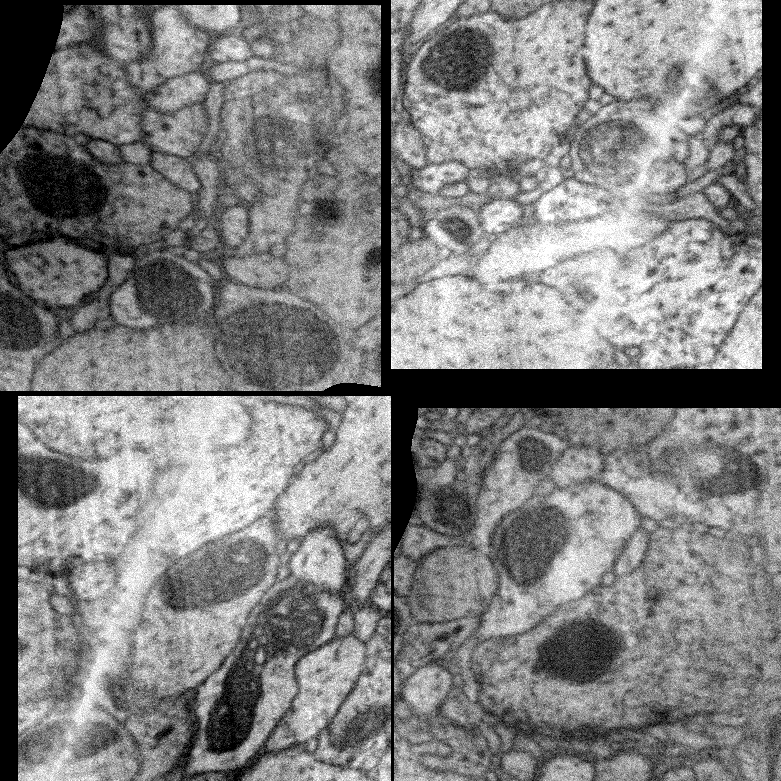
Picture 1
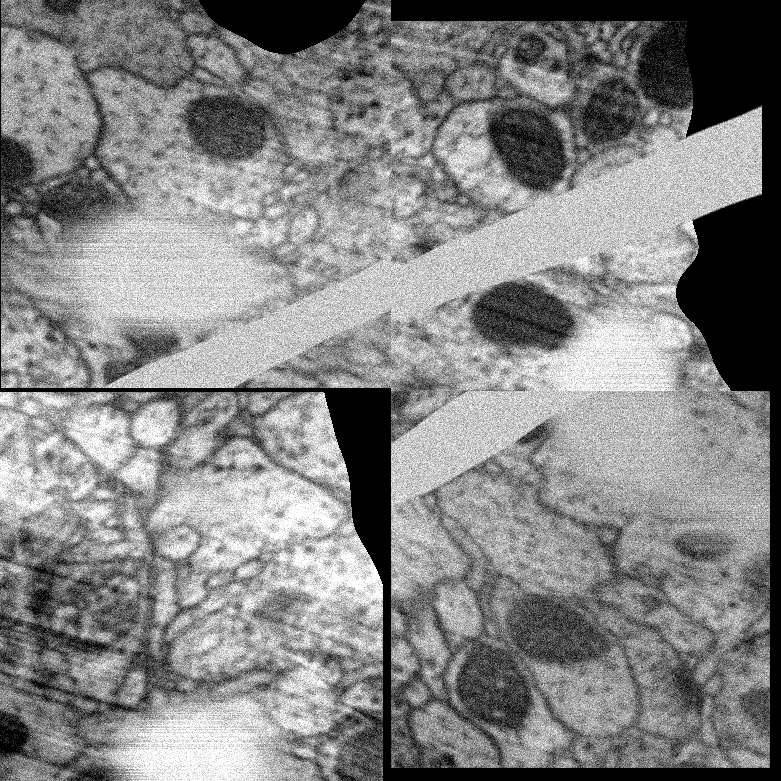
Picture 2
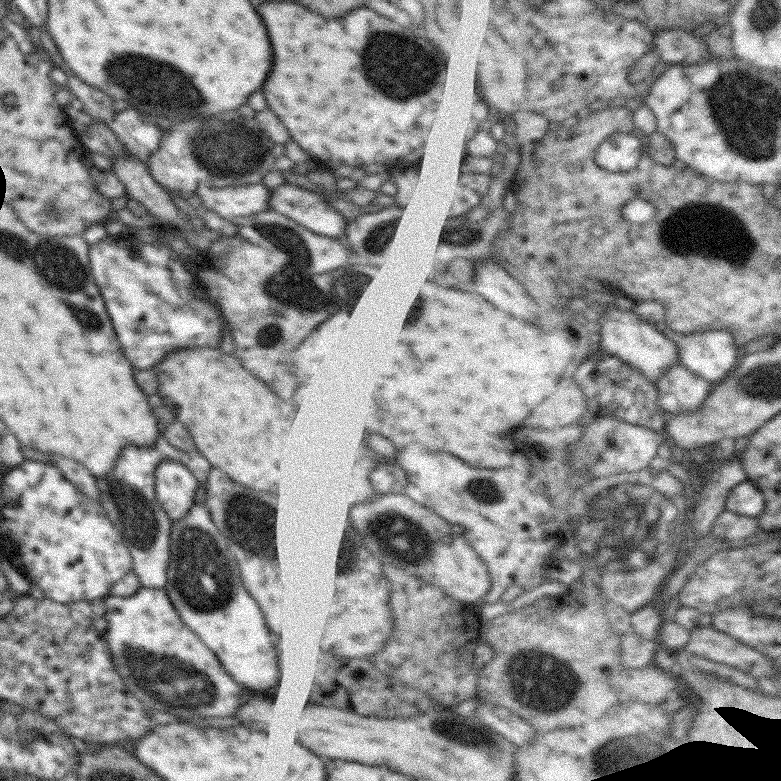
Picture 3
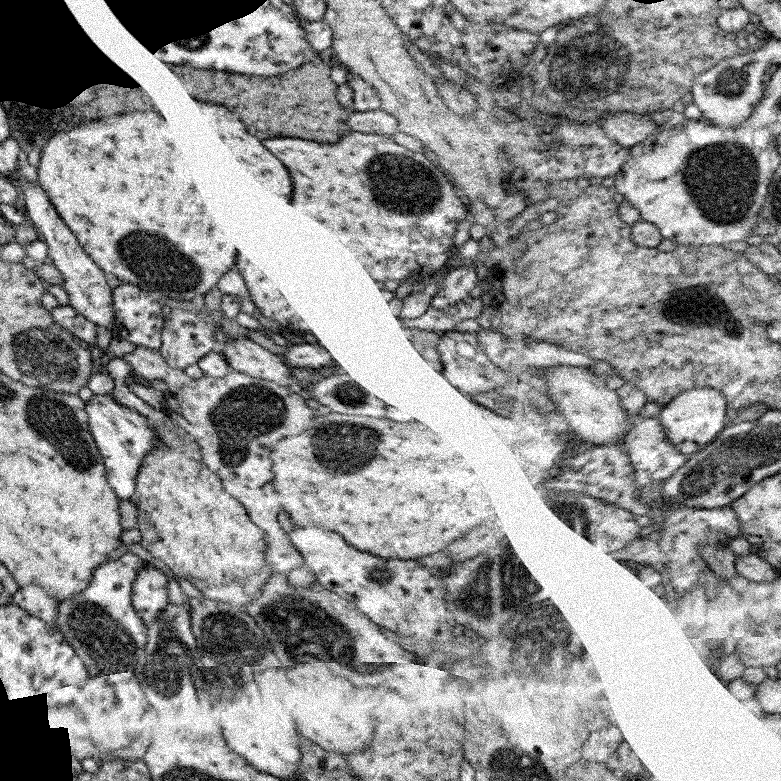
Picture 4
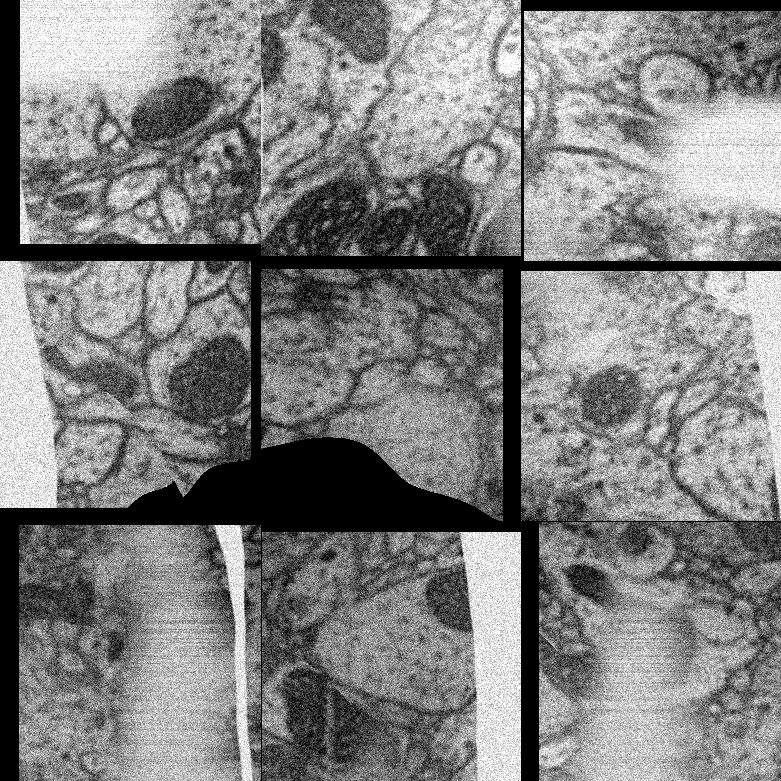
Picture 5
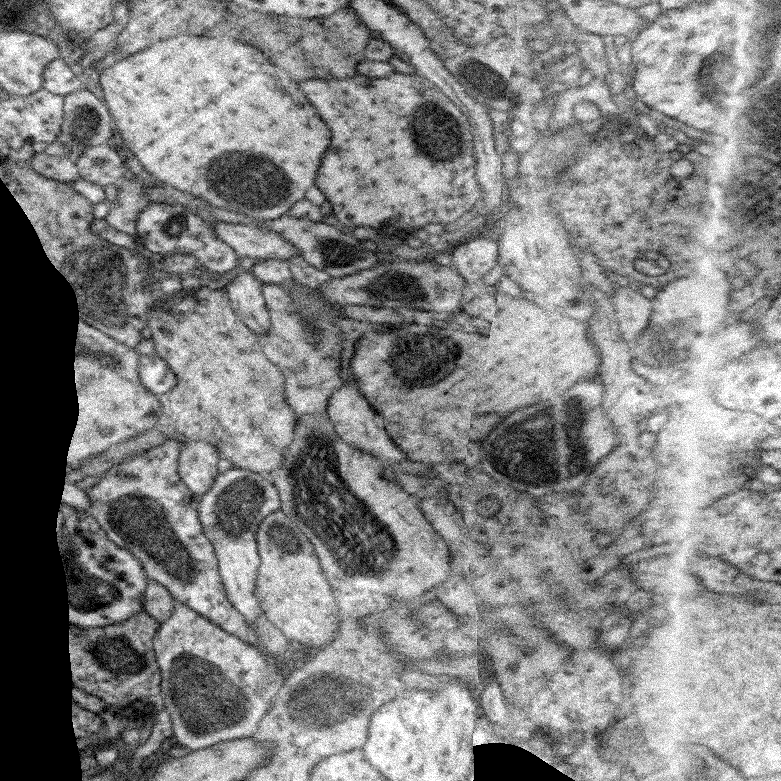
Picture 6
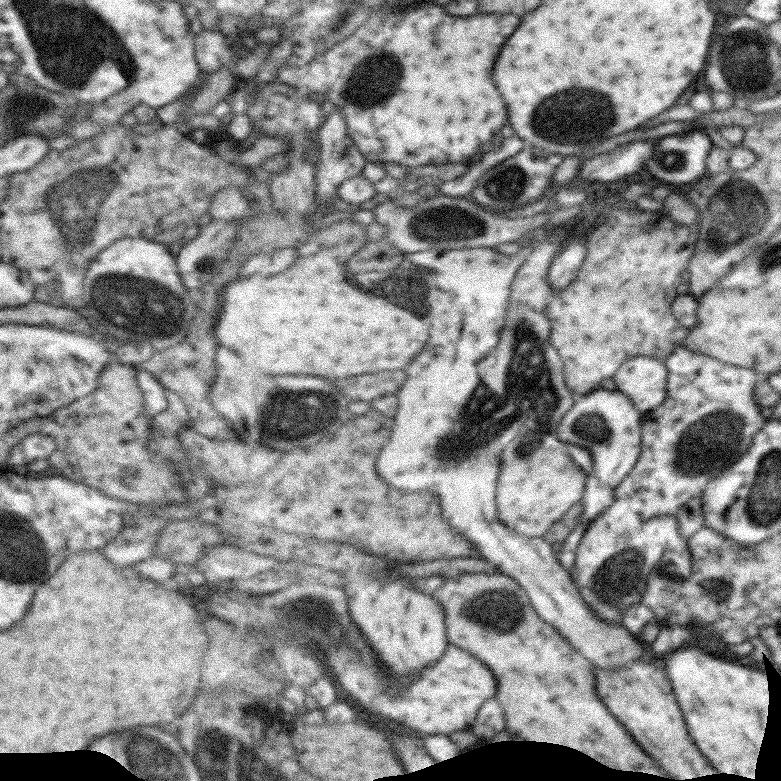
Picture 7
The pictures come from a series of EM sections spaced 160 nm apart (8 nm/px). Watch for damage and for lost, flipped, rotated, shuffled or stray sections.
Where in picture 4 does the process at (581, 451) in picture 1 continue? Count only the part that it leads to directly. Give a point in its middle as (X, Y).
(628, 129)

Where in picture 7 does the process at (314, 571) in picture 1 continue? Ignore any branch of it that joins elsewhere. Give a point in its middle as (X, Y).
(644, 381)

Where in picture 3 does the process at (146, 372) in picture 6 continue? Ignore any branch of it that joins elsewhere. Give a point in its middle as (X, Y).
(154, 313)

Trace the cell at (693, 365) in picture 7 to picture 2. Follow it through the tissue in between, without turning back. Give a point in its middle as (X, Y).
(424, 636)

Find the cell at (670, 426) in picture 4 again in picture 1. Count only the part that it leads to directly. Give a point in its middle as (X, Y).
(559, 778)

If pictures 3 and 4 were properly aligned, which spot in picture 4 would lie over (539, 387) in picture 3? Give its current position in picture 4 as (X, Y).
(480, 506)

